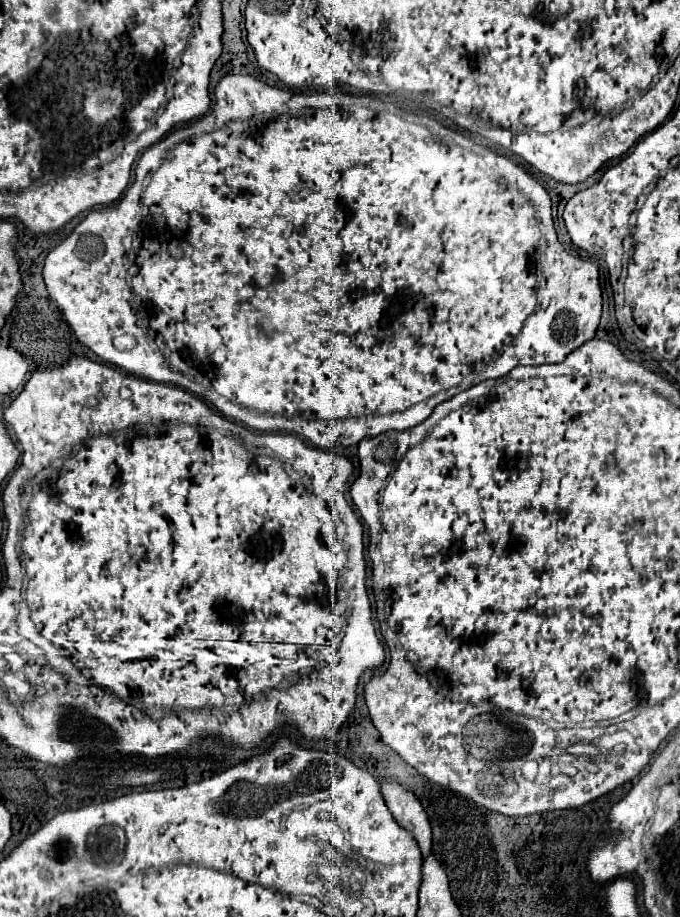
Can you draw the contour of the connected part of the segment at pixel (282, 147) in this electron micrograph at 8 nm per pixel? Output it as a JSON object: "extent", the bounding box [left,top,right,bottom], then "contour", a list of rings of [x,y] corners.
{"extent":[44,75,602,450],"contour":[[[226,75],[214,89],[214,105],[212,105],[210,113],[206,113],[200,121],[190,123],[184,129],[170,133],[164,141],[146,149],[136,163],[134,175],[136,177],[133,184],[126,190],[124,197],[116,205],[88,213],[86,219],[80,221],[76,225],[76,229],[60,245],[56,245],[48,253],[46,263],[44,263],[44,281],[46,281],[48,293],[58,303],[58,307],[62,309],[62,313],[64,313],[66,321],[70,323],[70,327],[74,329],[78,341],[84,343],[86,347],[90,347],[102,361],[118,365],[132,375],[162,381],[162,383],[172,383],[172,385],[184,387],[188,391],[194,391],[194,385],[188,379],[188,377],[192,377],[196,383],[200,383],[204,389],[208,389],[206,400],[211,402],[219,412],[224,413],[226,417],[230,417],[234,421],[238,421],[238,423],[242,423],[242,425],[256,429],[256,431],[294,433],[294,435],[300,435],[300,437],[306,437],[314,447],[320,447],[323,450],[358,445],[366,437],[376,437],[376,435],[380,435],[384,431],[392,431],[392,429],[404,431],[404,429],[416,427],[418,423],[428,419],[436,405],[452,399],[456,393],[460,393],[460,391],[464,391],[472,385],[478,385],[480,381],[486,381],[490,377],[498,379],[518,365],[534,365],[536,367],[536,365],[548,365],[548,363],[564,361],[566,355],[572,353],[576,347],[594,339],[596,327],[600,323],[602,291],[600,291],[600,283],[598,283],[598,267],[588,259],[566,253],[562,249],[562,245],[558,243],[554,223],[552,223],[552,203],[550,203],[550,195],[546,193],[546,189],[536,179],[532,179],[522,167],[518,167],[514,161],[510,161],[508,157],[498,155],[498,153],[490,151],[488,147],[474,143],[470,137],[462,135],[462,133],[450,131],[448,127],[440,125],[432,117],[414,115],[410,111],[396,107],[394,103],[382,103],[378,99],[356,97],[356,95],[348,95],[348,93],[340,93],[340,91],[336,91],[332,95],[330,93],[320,93],[320,95],[318,93],[316,95],[290,93],[290,91],[270,87],[270,85],[258,81],[250,75]]]}

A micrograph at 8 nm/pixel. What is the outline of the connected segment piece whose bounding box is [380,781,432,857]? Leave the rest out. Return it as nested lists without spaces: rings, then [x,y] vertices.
[[[394,781],[380,783],[380,789],[382,789],[382,795],[386,797],[388,809],[392,811],[398,825],[412,833],[422,855],[428,857],[430,849],[432,849],[432,833],[430,833],[428,817],[426,817],[422,805],[418,803],[418,799]]]

